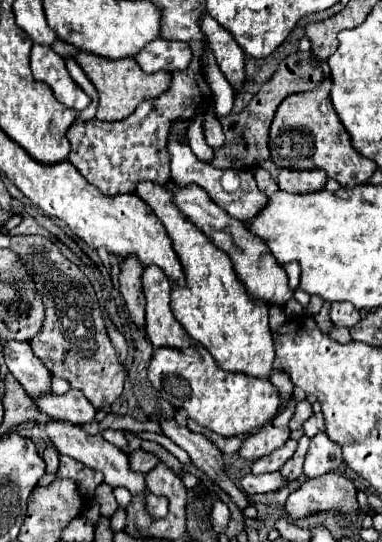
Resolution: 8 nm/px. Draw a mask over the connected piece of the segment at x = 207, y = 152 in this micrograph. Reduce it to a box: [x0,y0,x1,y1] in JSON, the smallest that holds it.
[187,116,213,162]

